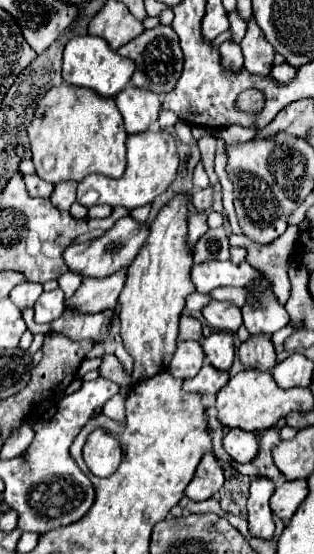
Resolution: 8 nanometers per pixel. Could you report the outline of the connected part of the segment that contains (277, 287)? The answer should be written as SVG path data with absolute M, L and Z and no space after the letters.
M290 226L270 246L250 242L250 239L242 234L231 234L228 237L231 247L246 248L246 262L250 266L262 268L260 272L270 276L270 282L274 284L274 294L278 296L280 304L286 304L286 300L290 298L288 268L290 268L292 256L294 256L294 240L296 240L294 236L296 234L298 234L296 226Z

